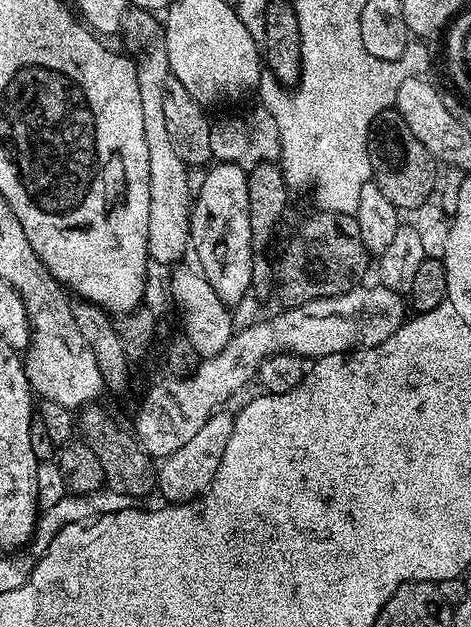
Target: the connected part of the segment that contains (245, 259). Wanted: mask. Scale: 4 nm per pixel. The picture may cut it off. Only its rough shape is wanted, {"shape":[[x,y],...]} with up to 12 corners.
{"shape":[[247,170],[206,171],[206,237],[196,265],[233,307],[255,254]]}

